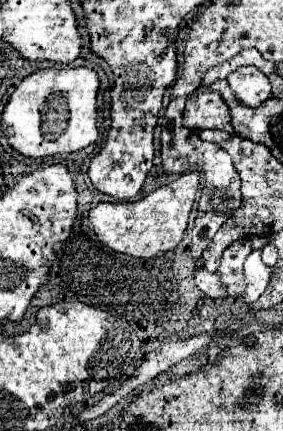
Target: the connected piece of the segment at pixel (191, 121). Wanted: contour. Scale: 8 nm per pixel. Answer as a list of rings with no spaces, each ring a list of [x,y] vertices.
[[[212,89],[194,91],[186,97],[186,109],[184,109],[184,127],[192,131],[202,129],[222,129],[228,133],[234,133],[230,125],[230,111],[224,103],[222,95]]]

